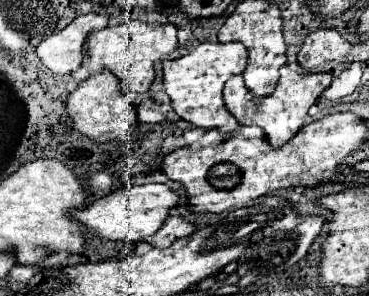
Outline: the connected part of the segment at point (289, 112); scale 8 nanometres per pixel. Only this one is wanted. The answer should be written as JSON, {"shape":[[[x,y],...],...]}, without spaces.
{"shape":[[[289,65],[281,67],[281,77],[277,81],[275,93],[259,99],[257,95],[253,95],[245,83],[243,83],[243,75],[237,75],[233,79],[229,79],[229,83],[225,83],[223,89],[223,97],[225,97],[225,107],[229,109],[229,113],[241,123],[241,125],[257,125],[263,129],[265,139],[271,147],[281,147],[285,145],[295,133],[299,133],[305,127],[305,117],[309,107],[319,99],[319,95],[331,85],[331,75],[329,73],[309,73],[309,75],[299,75],[293,73]]]}

